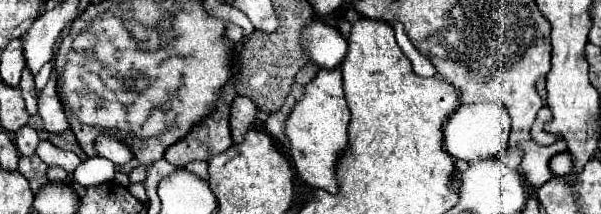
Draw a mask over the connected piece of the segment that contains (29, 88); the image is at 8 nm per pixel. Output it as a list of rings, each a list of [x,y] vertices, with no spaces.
[[[30,69],[22,71],[22,79],[20,79],[18,87],[22,89],[22,97],[26,101],[26,111],[30,115],[34,115],[38,111],[38,95],[36,95],[36,87],[34,87],[34,75]]]

